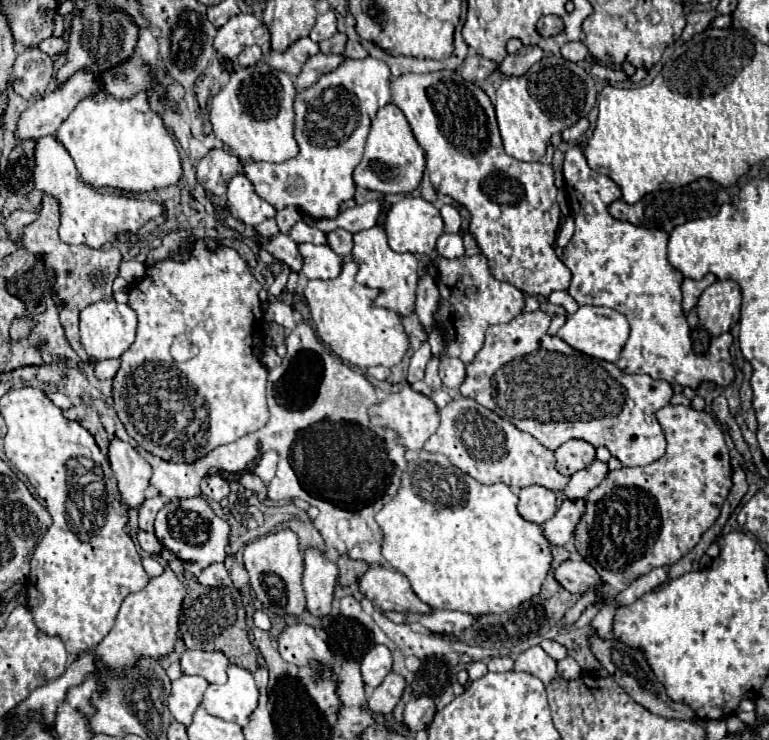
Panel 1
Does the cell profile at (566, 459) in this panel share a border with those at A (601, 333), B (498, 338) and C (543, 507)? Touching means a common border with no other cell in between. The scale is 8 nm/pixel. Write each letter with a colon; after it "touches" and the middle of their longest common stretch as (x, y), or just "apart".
A: apart
B: touches (576, 438)
C: apart

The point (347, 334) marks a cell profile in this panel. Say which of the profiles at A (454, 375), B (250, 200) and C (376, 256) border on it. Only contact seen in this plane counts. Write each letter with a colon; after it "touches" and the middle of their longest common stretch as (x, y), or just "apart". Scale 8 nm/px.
A: apart
B: apart
C: touches (371, 287)

